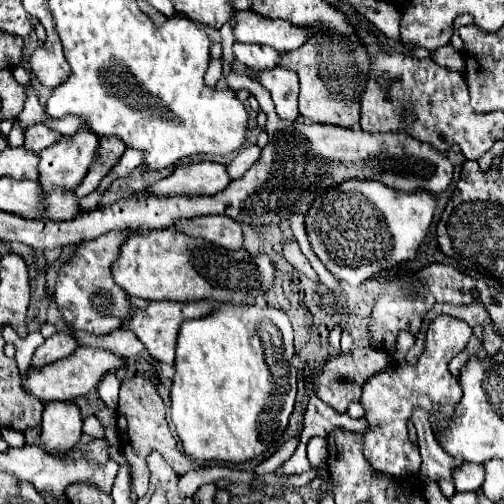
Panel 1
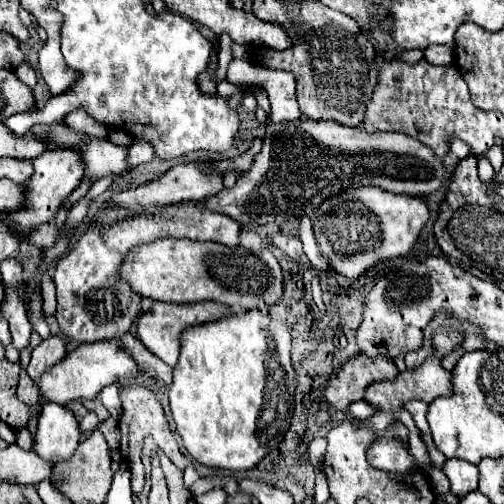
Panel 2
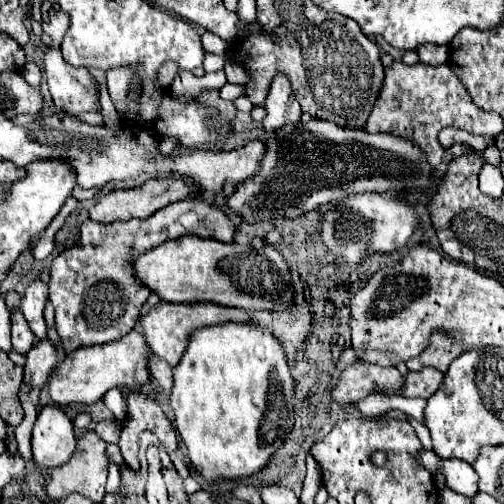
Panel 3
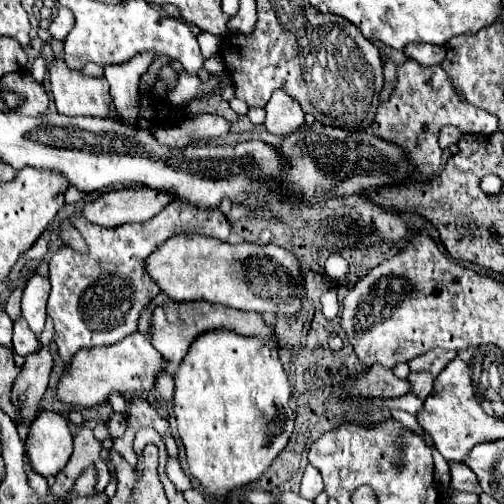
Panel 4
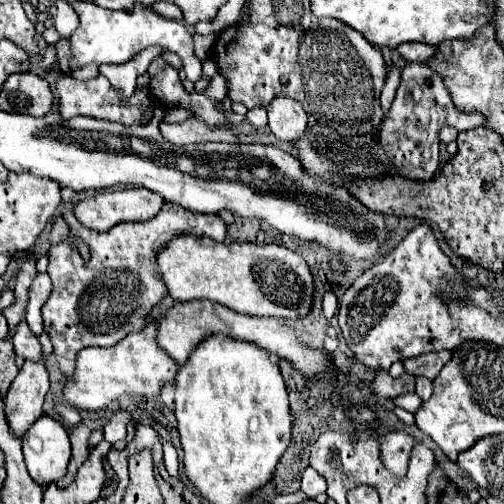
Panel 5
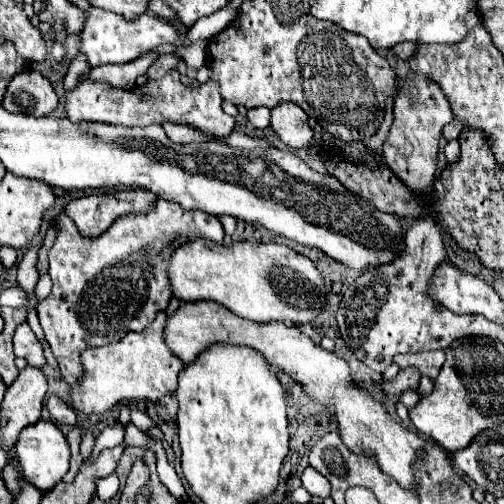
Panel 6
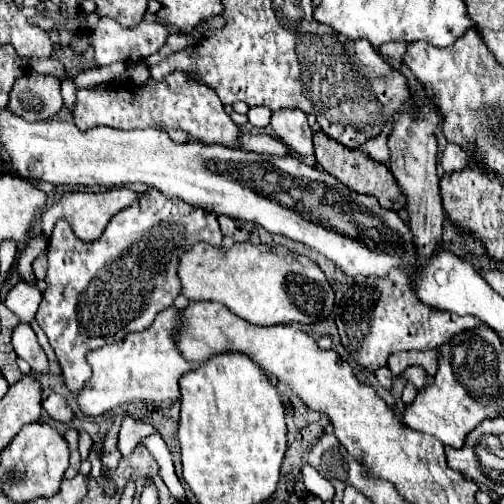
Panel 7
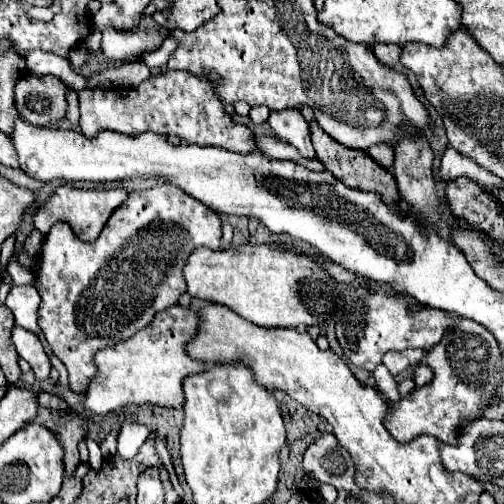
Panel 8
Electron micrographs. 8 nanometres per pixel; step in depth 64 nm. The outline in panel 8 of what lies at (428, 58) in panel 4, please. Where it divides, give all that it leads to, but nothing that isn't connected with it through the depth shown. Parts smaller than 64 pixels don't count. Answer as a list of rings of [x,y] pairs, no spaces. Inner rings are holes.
[[[374,44],[372,52],[374,52],[376,60],[388,68],[396,66],[400,60],[400,46],[396,46],[396,44]]]

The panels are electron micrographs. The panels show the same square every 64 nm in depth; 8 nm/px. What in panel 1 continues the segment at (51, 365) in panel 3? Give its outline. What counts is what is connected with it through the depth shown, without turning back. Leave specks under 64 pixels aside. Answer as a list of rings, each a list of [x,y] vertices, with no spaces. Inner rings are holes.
[[[56,332],[54,336],[46,338],[46,342],[40,348],[36,348],[30,366],[42,368],[44,364],[52,364],[60,358],[66,358],[76,350],[76,346],[76,340],[68,332]]]

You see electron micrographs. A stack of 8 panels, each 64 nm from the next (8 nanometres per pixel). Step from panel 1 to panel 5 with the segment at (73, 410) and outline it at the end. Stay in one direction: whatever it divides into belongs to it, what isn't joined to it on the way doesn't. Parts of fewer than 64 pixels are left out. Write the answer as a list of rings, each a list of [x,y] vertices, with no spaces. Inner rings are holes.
[[[40,416],[22,436],[22,452],[36,484],[58,482],[66,474],[70,460],[70,440],[62,422]]]

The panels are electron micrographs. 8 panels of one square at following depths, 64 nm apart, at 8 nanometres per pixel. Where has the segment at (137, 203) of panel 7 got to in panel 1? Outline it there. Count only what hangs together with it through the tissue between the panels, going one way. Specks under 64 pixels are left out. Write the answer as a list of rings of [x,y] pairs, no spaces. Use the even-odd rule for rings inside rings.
[[[196,216],[184,218],[174,224],[178,232],[184,232],[192,238],[204,238],[228,250],[240,250],[242,244],[242,226],[228,216]],[[142,228],[132,230],[132,232],[112,230],[94,240],[82,240],[82,244],[76,248],[72,258],[60,266],[54,298],[60,310],[60,318],[66,322],[68,328],[104,336],[118,330],[132,316],[130,296],[114,282],[110,268],[120,256],[120,246],[130,236],[136,236],[140,232],[144,230]]]

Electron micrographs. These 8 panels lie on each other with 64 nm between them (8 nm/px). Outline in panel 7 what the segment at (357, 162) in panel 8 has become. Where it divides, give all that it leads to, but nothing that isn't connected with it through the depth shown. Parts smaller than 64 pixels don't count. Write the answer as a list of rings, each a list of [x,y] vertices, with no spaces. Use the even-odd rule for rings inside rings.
[[[314,132],[314,152],[316,152],[316,160],[318,164],[328,172],[332,174],[336,180],[340,180],[344,186],[352,188],[354,192],[360,192],[360,194],[372,194],[378,198],[380,206],[386,206],[386,208],[392,208],[394,212],[398,212],[400,208],[406,206],[406,200],[404,200],[404,194],[400,192],[400,186],[396,184],[396,178],[392,176],[392,172],[372,160],[368,154],[364,154],[362,150],[350,150],[342,144],[338,144],[336,140],[328,138],[324,132]]]

